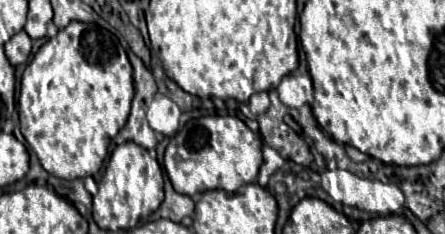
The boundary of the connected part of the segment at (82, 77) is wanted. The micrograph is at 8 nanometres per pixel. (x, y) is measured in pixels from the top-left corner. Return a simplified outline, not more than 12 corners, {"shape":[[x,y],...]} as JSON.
{"shape":[[48,38],[22,74],[20,130],[46,172],[96,174],[134,96],[118,38]]}

